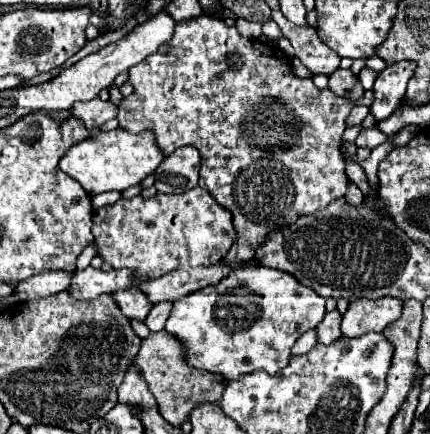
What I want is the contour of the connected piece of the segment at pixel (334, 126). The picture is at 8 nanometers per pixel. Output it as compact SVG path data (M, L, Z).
M210 15L178 21L168 43L128 69L128 81L134 87L134 95L124 97L118 107L120 127L130 133L152 131L164 155L184 145L196 147L202 159L198 185L208 189L222 207L232 211L238 241L222 259L224 265L246 263L254 257L256 247L268 231L344 197L348 187L346 163L340 151L346 129L344 119L352 107L370 105L372 91L366 91L358 101L350 101L334 95L330 89L318 89L312 79L300 79L292 73L290 59L276 45L240 37L236 27L228 27L224 19Z

